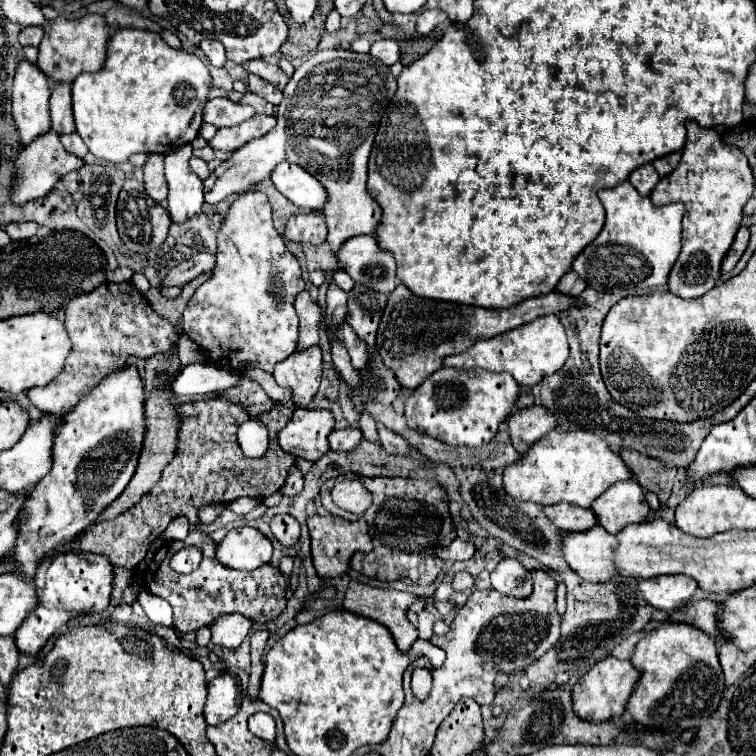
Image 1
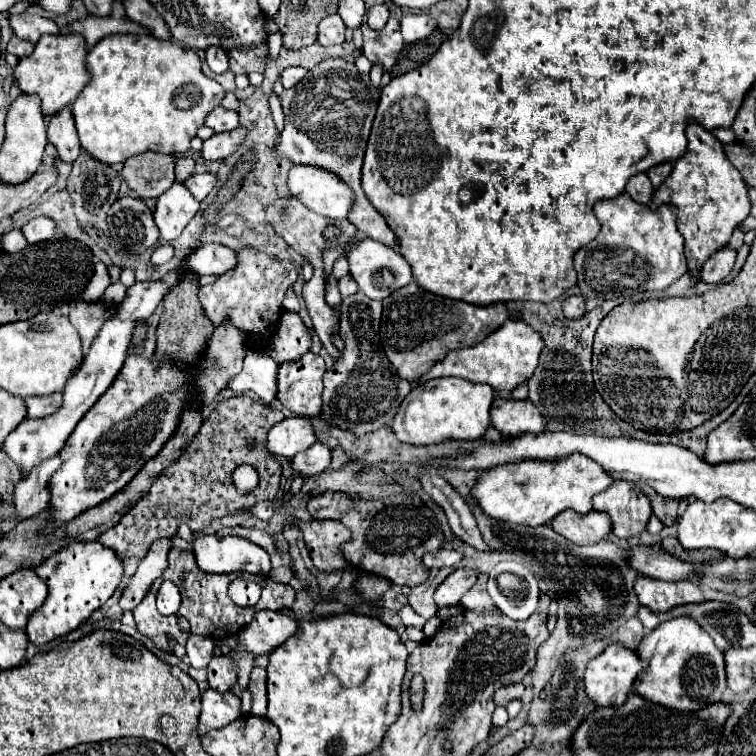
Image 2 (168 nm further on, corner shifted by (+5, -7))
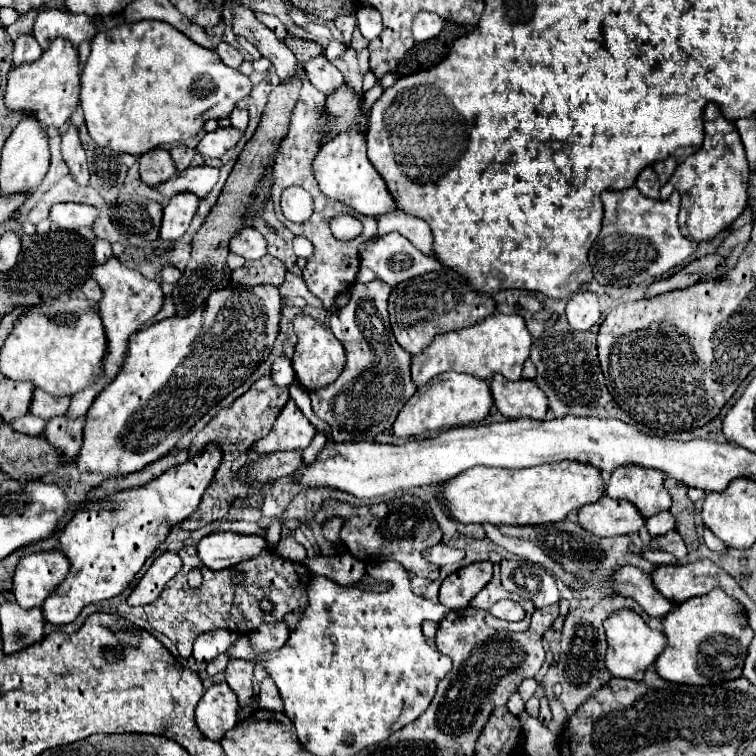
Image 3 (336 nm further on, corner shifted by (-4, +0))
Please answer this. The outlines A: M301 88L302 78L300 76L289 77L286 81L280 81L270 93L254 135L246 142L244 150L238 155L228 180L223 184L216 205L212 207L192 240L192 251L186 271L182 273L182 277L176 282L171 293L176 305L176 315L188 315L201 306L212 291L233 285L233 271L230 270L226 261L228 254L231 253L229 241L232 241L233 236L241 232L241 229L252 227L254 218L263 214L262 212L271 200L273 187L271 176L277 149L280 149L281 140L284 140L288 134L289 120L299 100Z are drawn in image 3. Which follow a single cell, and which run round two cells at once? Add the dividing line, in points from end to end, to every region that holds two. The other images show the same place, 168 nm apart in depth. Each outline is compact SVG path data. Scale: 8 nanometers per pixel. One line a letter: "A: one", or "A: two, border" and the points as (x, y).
A: one

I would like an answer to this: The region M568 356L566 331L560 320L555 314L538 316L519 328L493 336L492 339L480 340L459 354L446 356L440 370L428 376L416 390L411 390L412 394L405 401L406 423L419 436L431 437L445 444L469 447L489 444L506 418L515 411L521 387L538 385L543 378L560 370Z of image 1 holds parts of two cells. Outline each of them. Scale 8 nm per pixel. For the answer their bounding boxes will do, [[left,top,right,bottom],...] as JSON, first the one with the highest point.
[[443,314,569,387],[404,367,521,447]]

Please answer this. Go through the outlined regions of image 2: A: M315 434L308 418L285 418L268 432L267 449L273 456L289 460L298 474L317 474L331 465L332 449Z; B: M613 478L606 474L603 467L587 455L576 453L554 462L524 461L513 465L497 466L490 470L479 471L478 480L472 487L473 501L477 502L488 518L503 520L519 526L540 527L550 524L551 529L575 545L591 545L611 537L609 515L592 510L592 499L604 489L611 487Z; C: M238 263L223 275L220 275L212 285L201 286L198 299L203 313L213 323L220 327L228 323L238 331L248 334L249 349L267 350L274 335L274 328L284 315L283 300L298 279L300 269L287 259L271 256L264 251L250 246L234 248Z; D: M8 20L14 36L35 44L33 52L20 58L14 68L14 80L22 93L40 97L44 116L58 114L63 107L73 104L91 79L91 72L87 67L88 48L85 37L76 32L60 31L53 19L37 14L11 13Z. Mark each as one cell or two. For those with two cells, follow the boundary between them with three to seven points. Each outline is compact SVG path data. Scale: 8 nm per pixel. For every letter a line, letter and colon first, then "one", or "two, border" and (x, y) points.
A: two, border (317, 439), (310, 447), (293, 455), (290, 460)
B: two, border (592, 510), (580, 513), (575, 510), (565, 509), (559, 512), (550, 523)
C: one
D: two, border (61, 31), (43, 34), (35, 44)

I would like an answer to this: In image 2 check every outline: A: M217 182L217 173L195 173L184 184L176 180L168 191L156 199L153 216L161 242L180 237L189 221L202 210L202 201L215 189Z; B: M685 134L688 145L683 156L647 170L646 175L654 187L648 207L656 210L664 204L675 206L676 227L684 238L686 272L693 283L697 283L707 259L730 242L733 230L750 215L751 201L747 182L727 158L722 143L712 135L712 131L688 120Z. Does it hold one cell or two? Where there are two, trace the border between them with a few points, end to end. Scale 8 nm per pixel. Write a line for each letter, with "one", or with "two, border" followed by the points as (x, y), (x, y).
A: two, border (184, 183), (184, 186), (200, 203)
B: two, border (674, 162), (670, 173), (654, 189)

